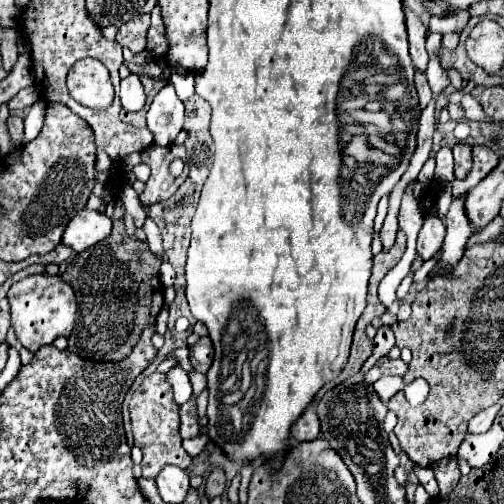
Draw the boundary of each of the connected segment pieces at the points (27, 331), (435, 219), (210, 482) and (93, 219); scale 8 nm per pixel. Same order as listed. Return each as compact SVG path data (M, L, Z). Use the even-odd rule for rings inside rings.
M34 274L28 276L8 290L8 300L12 308L12 326L24 348L36 352L40 346L52 344L58 336L68 336L76 322L76 298L72 286L68 286L60 276Z
M438 210L424 214L424 226L418 236L418 254L428 260L432 258L444 242L444 220L438 216Z
M214 468L212 474L208 476L206 480L206 494L208 498L214 498L214 496L220 496L226 488L226 476L224 476L224 470L222 468Z
M80 210L76 212L76 216L68 222L62 242L72 246L74 254L84 252L86 248L98 244L100 240L108 238L112 232L112 220L98 212L98 210Z

